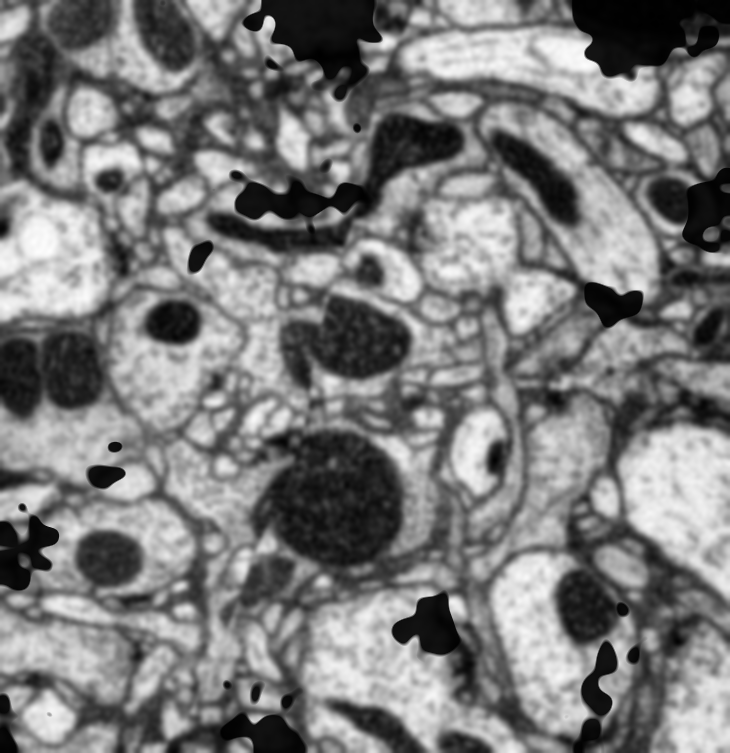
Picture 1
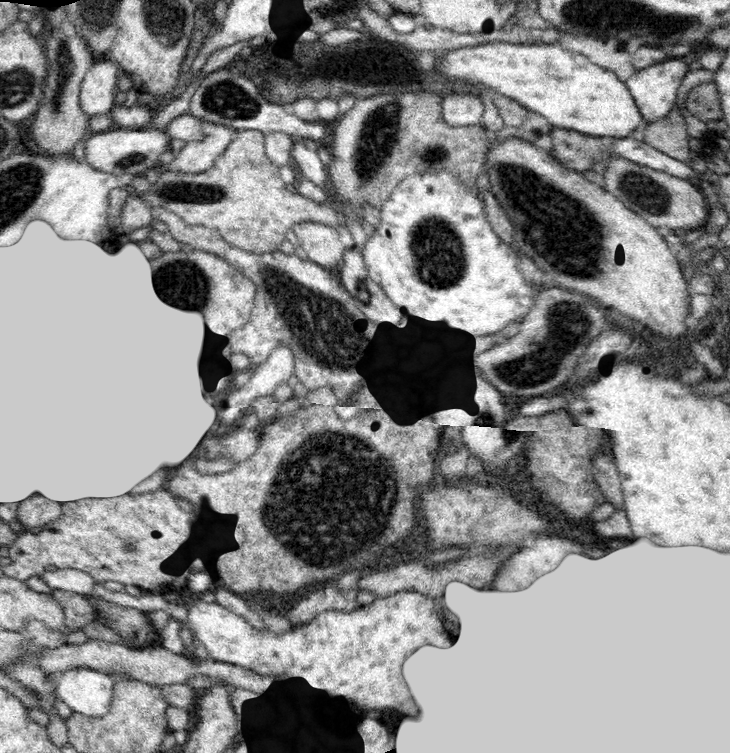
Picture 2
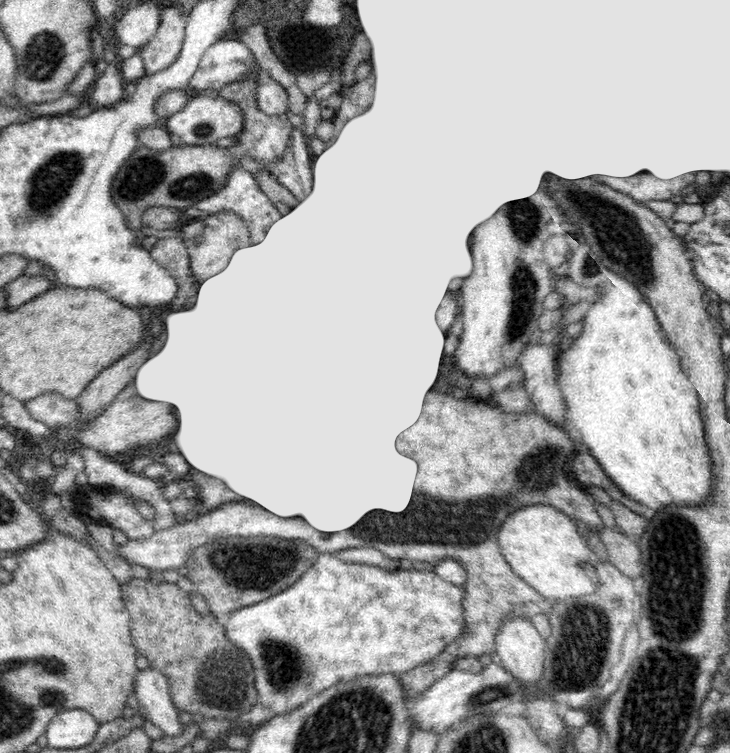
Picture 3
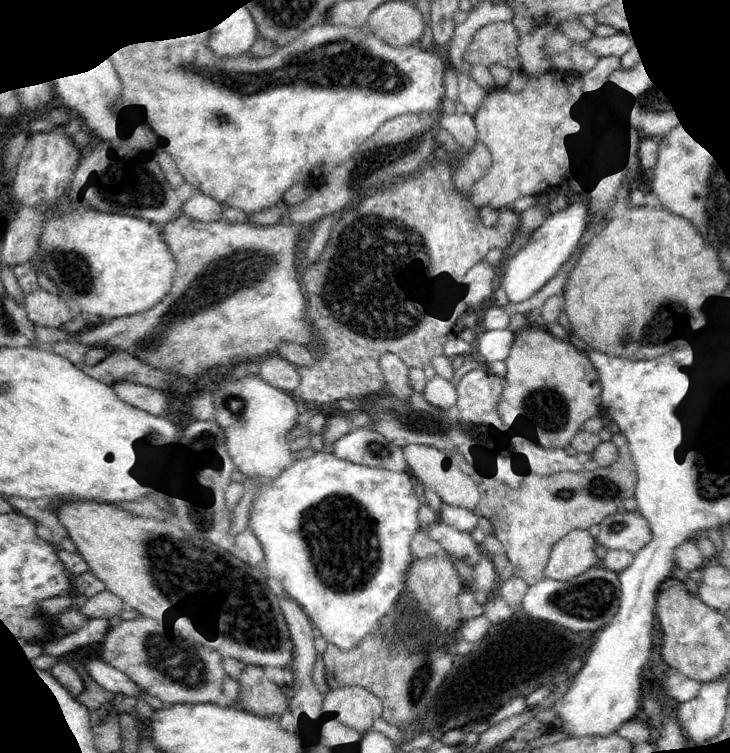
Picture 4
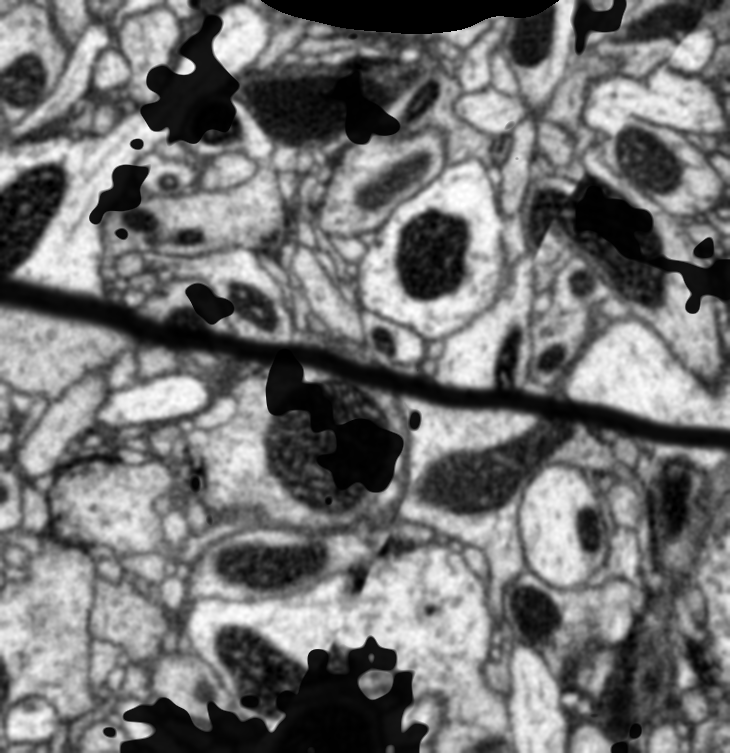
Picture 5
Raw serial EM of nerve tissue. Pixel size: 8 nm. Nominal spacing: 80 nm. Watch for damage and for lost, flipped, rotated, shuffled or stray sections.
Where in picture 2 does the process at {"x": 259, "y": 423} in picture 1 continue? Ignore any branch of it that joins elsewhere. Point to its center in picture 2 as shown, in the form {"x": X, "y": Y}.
{"x": 278, "y": 370}

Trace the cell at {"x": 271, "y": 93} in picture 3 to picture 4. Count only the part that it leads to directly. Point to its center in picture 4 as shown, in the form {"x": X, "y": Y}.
{"x": 572, "y": 554}

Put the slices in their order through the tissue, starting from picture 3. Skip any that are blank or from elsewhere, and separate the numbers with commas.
3, 5, 4, 2, 1

